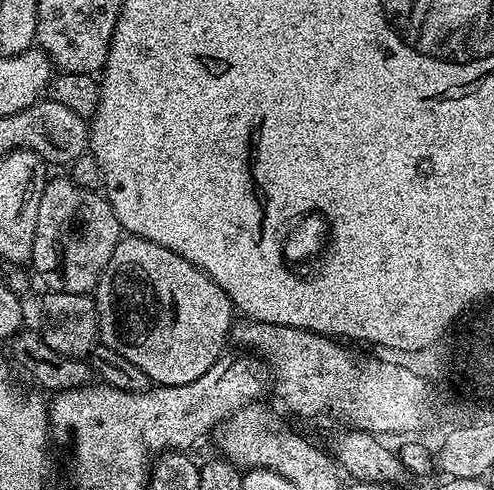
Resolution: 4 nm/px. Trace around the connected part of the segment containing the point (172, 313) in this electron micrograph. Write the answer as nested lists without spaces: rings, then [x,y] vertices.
[[[123,236],[116,251],[112,251],[112,259],[108,259],[108,267],[104,267],[92,296],[98,305],[101,344],[136,363],[158,385],[183,385],[200,379],[200,375],[219,364],[218,356],[225,351],[226,340],[232,337],[235,328],[234,302],[207,273],[176,251],[143,237]]]

